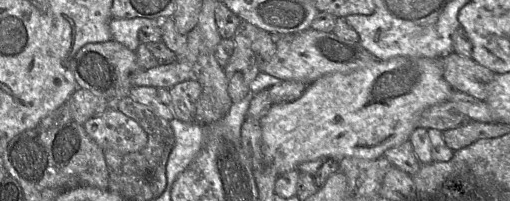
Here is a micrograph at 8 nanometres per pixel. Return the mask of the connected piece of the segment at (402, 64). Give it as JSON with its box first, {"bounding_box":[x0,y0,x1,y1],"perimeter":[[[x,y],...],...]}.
{"bounding_box":[260,56,452,175],"perimeter":[[[396,56],[388,60],[375,59],[372,63],[351,72],[327,74],[309,84],[308,88],[297,100],[272,105],[267,114],[260,120],[262,131],[262,152],[267,159],[272,161],[276,167],[278,175],[297,169],[303,162],[314,161],[317,159],[333,158],[339,161],[345,157],[356,157],[369,160],[377,159],[380,156],[383,156],[384,151],[387,149],[409,141],[412,132],[417,128],[417,120],[420,114],[433,105],[448,101],[452,90],[452,87],[443,76],[441,58]]]}

